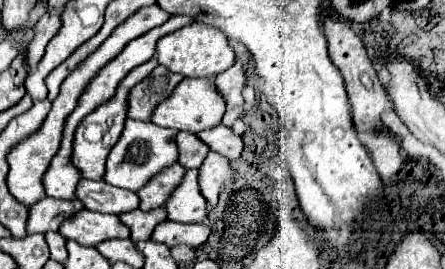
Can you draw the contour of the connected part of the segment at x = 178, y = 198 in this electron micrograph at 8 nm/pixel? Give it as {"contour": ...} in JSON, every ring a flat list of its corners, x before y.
{"contour":[[189,169,183,175,183,183,171,191,167,203,167,219,177,223,199,223,207,217,207,201,199,191,197,169]]}

